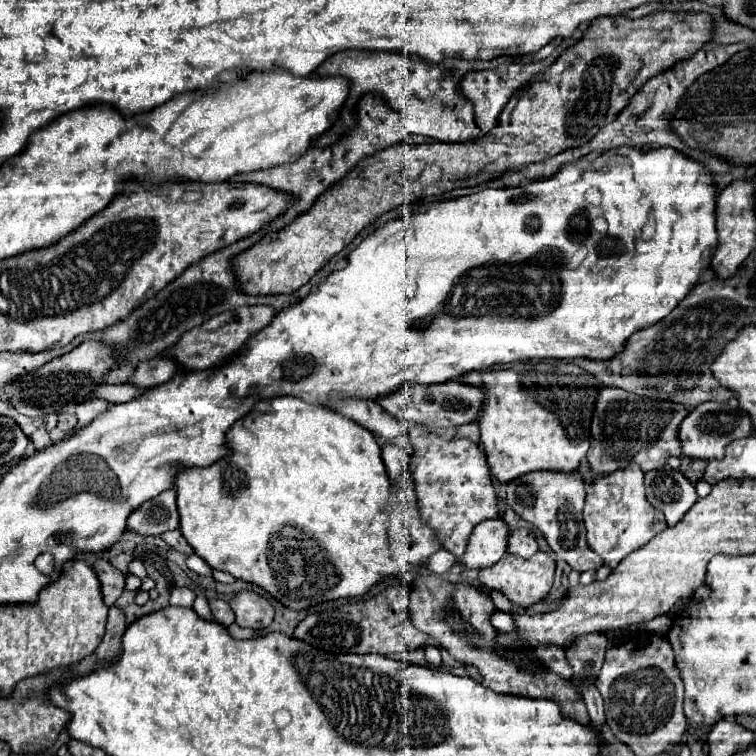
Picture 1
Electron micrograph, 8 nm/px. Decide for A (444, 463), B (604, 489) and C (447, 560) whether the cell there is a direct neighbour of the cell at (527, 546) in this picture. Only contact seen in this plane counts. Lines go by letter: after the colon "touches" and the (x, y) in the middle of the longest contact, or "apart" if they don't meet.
A: apart
B: apart
C: apart

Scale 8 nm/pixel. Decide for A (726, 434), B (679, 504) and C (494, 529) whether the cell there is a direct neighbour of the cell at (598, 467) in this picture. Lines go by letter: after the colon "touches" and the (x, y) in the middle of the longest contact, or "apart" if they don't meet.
A: touches (678, 431)
B: touches (655, 468)
C: apart

